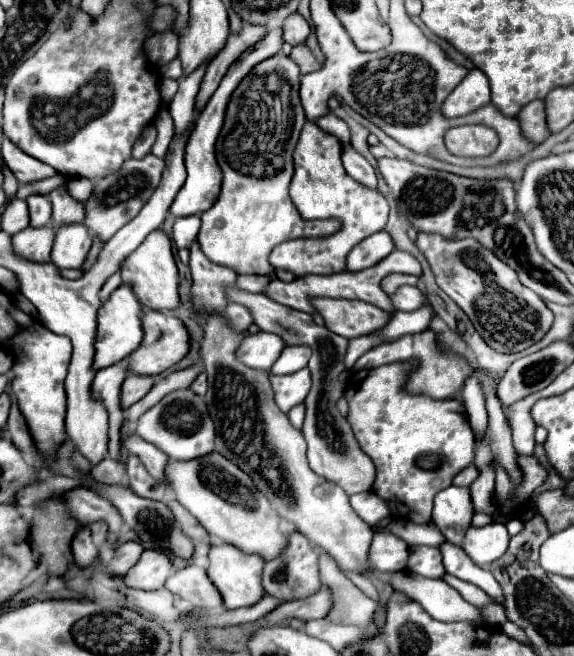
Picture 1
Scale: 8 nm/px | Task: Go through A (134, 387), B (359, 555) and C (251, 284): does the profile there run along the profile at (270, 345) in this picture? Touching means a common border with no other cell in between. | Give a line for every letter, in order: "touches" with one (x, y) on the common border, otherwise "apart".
A: apart
B: touches (243, 363)
C: apart

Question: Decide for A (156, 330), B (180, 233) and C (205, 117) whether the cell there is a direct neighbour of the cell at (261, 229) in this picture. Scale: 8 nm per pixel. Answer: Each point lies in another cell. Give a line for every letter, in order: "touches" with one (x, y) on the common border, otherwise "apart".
A: apart
B: touches (199, 227)
C: touches (222, 126)

